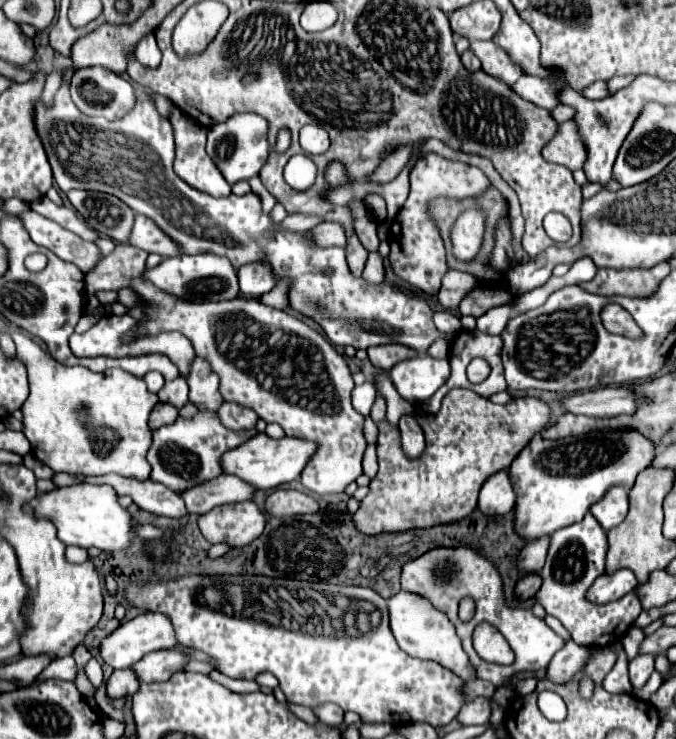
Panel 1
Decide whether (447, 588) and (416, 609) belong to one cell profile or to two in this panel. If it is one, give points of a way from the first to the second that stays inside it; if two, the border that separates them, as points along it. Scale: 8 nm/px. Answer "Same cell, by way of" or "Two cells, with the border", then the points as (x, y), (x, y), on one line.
Two cells, with the border (400, 591), (422, 596), (422, 599), (427, 599), (438, 611), (444, 612), (447, 618), (456, 626), (456, 633), (461, 639), (462, 645)

